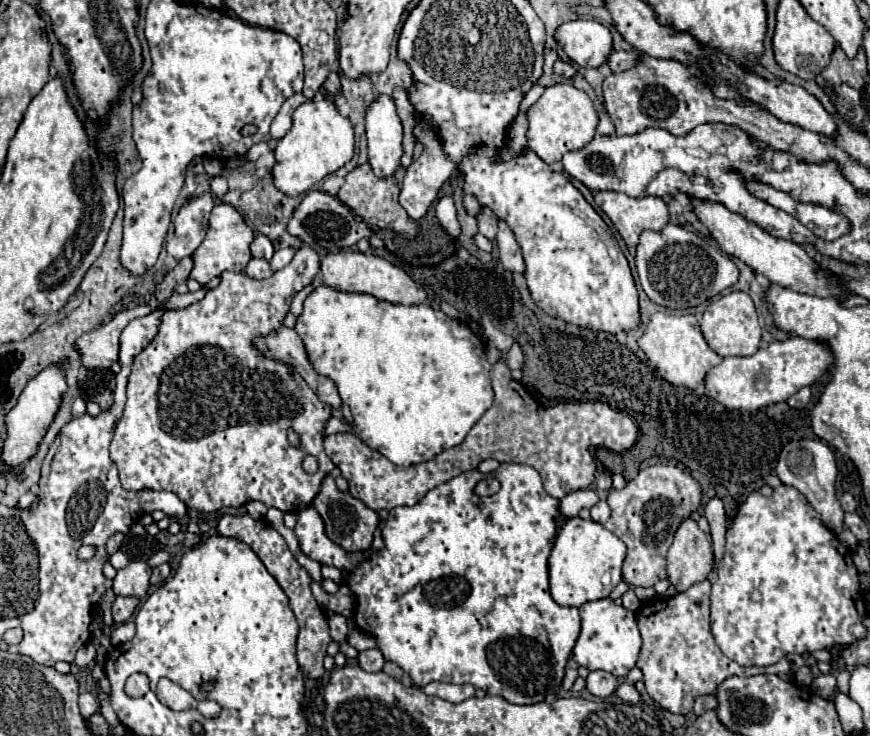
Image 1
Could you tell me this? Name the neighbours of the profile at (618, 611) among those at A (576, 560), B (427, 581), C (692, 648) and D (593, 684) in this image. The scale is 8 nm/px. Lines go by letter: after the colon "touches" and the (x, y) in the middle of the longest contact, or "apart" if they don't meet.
A: touches (593, 600)
B: touches (578, 631)
C: touches (640, 637)
D: touches (607, 672)

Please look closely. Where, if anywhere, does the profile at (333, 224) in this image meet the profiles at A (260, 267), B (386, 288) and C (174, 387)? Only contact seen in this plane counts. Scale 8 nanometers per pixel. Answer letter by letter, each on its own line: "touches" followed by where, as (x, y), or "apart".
A: apart
B: touches (336, 250)
C: touches (312, 248)

